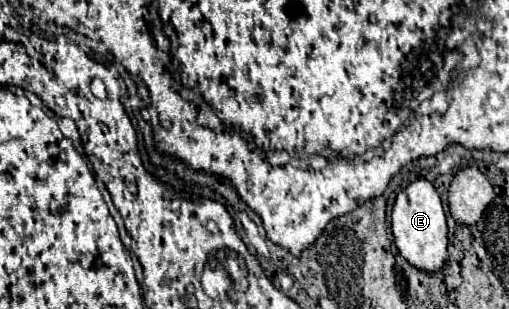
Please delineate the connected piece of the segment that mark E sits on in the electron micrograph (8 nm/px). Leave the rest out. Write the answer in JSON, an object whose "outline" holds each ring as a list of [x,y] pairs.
{"outline":[[[419,178],[411,182],[395,200],[393,214],[391,214],[391,226],[395,236],[395,246],[399,254],[417,270],[425,274],[437,274],[441,272],[449,262],[447,252],[447,222],[445,212],[441,206],[441,198],[435,192],[433,184]]]}

